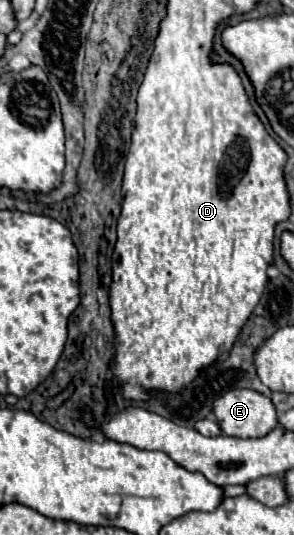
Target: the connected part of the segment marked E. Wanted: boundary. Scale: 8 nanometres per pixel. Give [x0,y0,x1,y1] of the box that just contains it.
[212,389,278,437]

